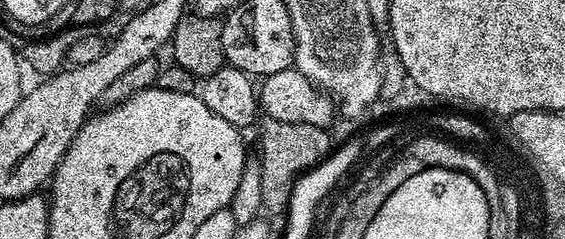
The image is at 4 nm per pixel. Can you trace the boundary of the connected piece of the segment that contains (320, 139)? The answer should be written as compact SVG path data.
M265 118L261 126L261 176L263 180L262 211L266 215L284 215L291 200L291 192L295 188L297 179L306 174L329 157L335 142L329 139L330 131L315 124L287 124L283 120Z

